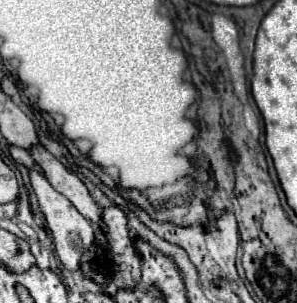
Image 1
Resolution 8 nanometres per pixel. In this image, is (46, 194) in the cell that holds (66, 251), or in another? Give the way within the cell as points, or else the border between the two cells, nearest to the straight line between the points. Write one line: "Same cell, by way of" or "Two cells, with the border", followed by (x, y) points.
Same cell, by way of (58, 221)

